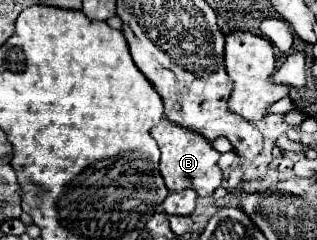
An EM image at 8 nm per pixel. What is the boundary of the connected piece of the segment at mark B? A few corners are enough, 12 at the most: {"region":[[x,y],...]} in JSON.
{"region":[[167,119],[151,129],[171,193],[213,195],[223,181],[209,141]]}

